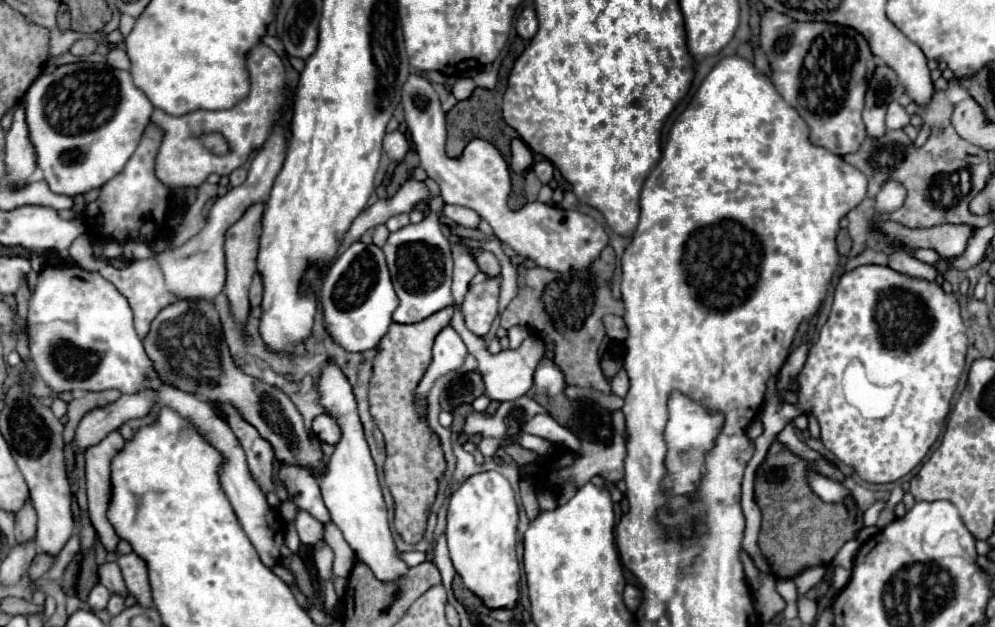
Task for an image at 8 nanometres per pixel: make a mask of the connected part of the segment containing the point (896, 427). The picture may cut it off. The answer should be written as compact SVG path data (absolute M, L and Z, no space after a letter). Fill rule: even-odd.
M863 265L863 267L853 269L853 271L843 273L839 277L839 283L837 283L835 293L833 293L833 307L831 307L829 319L821 327L819 341L811 347L811 351L807 355L807 363L797 377L797 383L799 383L799 403L797 405L805 413L811 411L817 417L817 421L821 425L823 445L839 461L843 461L845 465L851 465L863 481L867 481L867 483L893 483L893 481L905 477L907 473L911 473L925 459L931 445L937 441L937 437L943 429L945 417L949 413L953 393L957 391L961 369L965 367L965 355L967 355L967 333L965 333L963 319L961 319L957 295L947 295L937 283L929 283L923 279L901 275L889 267Z

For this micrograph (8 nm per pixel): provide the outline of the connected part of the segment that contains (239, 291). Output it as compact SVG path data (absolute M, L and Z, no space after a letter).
M255 203L225 233L225 261L227 261L225 293L231 301L231 311L237 319L237 323L243 323L249 315L249 297L247 297L247 293L249 293L251 279L257 273L255 255L257 255L257 245L259 245L259 235L261 235L261 215L263 215L263 203Z

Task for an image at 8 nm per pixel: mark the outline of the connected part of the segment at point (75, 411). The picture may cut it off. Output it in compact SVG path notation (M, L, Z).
M109 389L109 391L99 391L99 393L85 393L81 397L75 397L69 403L69 411L67 411L67 425L65 425L65 443L69 443L73 439L73 433L81 421L81 417L85 413L89 413L93 407L97 405L105 405L105 403L113 403L121 393L117 389Z

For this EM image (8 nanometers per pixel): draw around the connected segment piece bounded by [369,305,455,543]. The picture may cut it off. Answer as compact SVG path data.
M449 305L447 309L441 309L439 313L433 313L415 325L393 323L387 335L381 339L373 363L369 405L371 415L387 443L385 483L395 499L395 529L407 543L417 543L423 539L429 507L435 501L437 483L445 471L445 459L439 441L435 433L431 433L427 421L421 421L417 415L415 387L431 363L433 341L437 333L451 323L453 311L455 305Z

